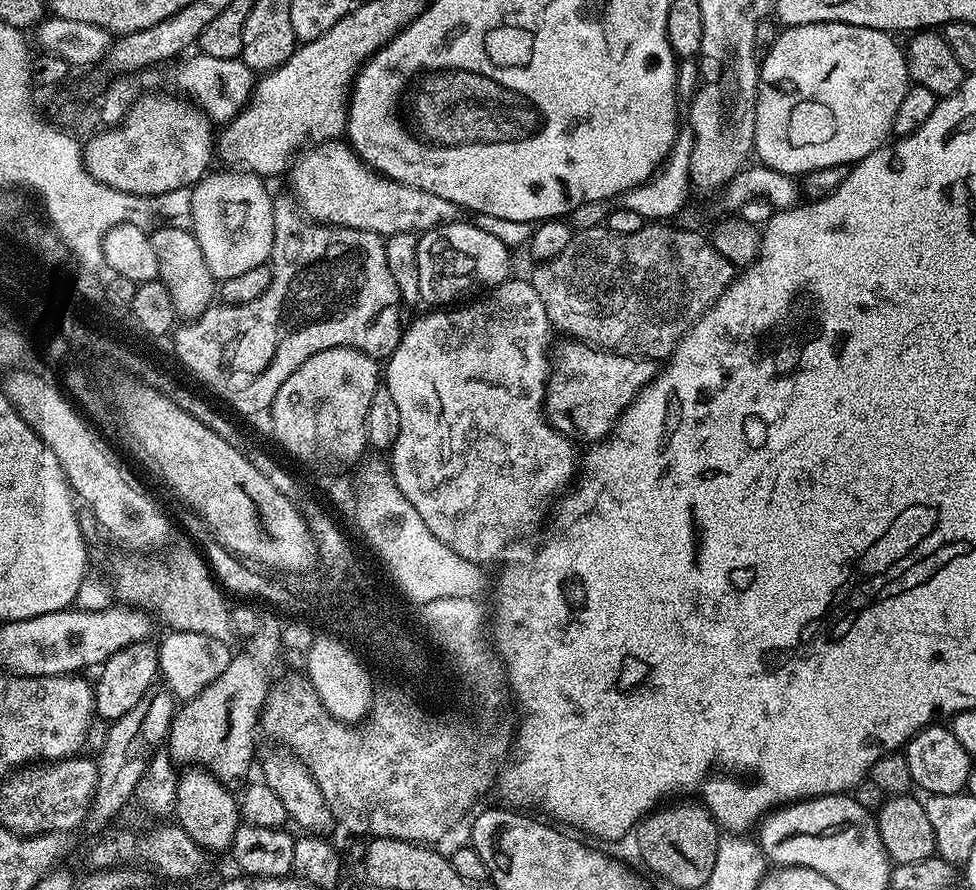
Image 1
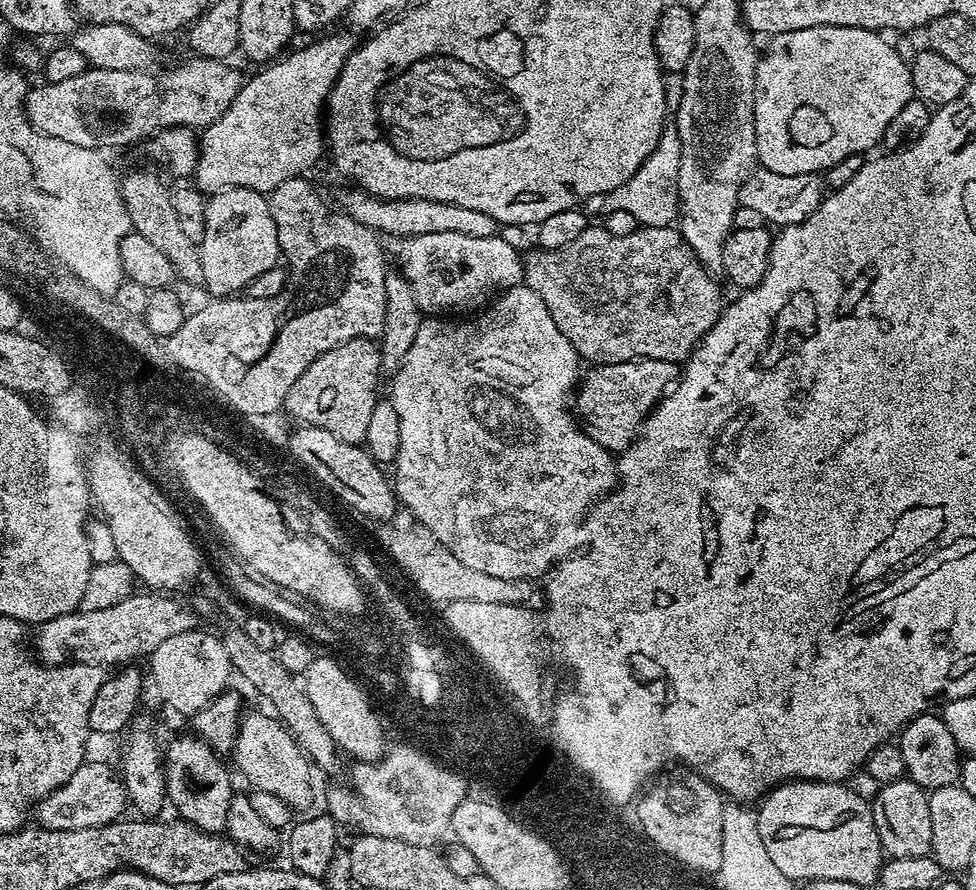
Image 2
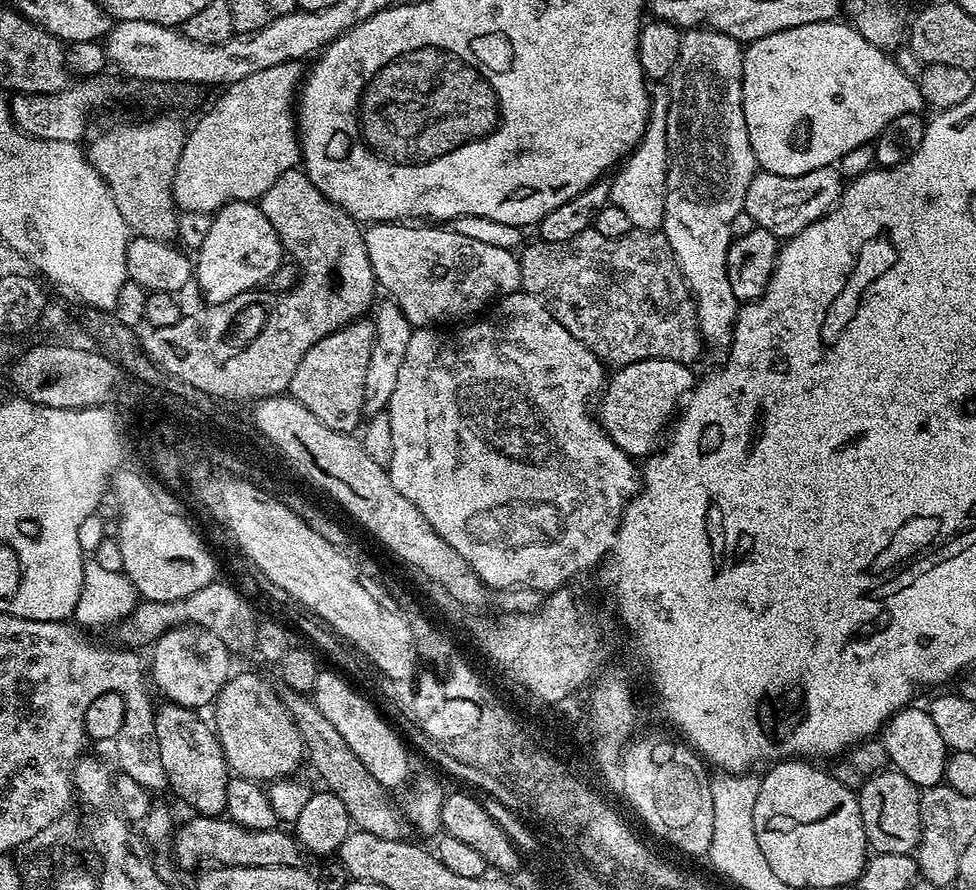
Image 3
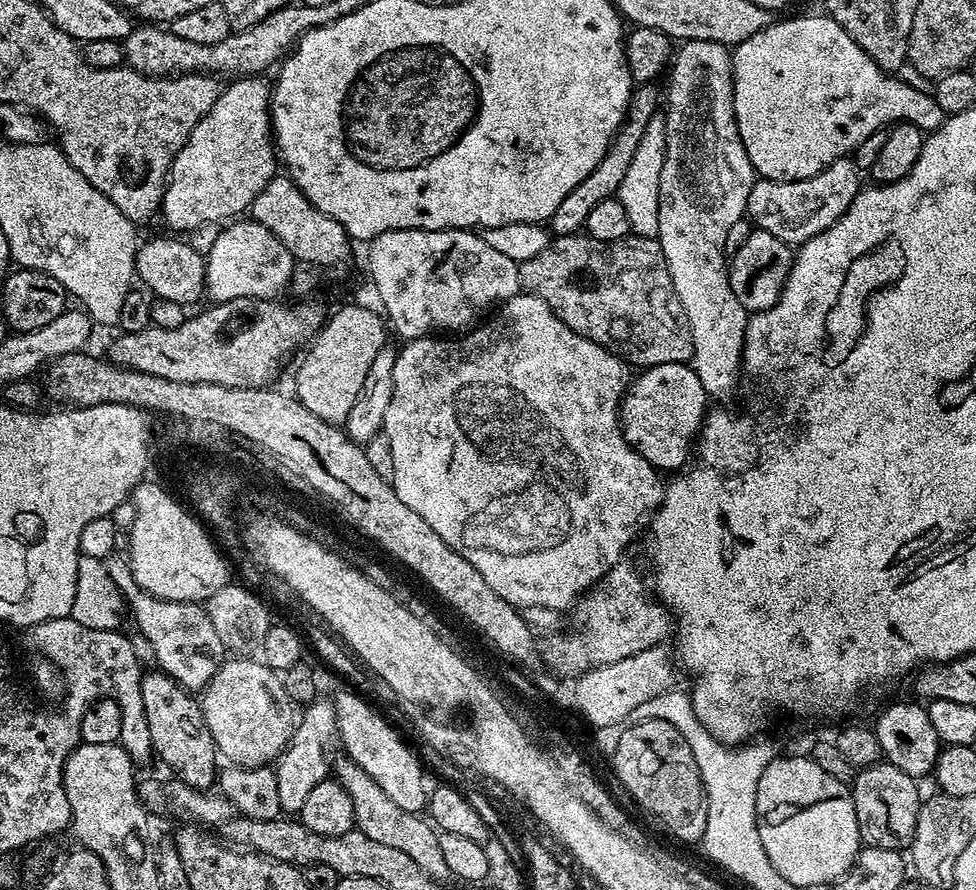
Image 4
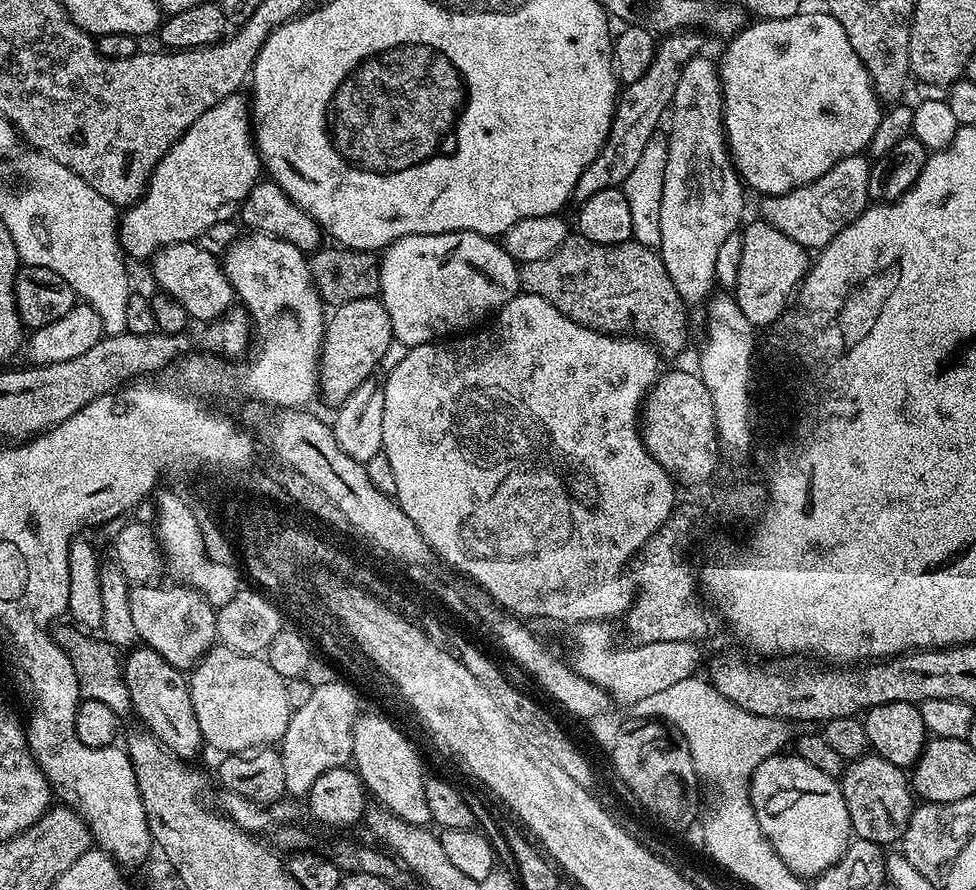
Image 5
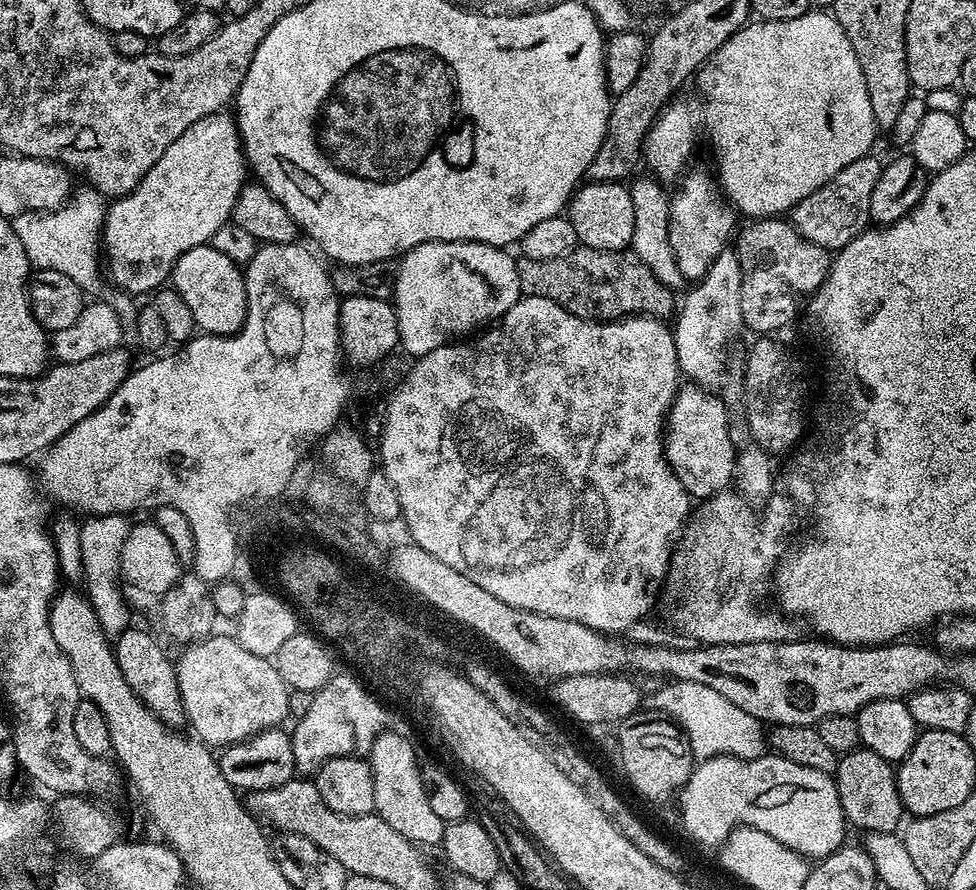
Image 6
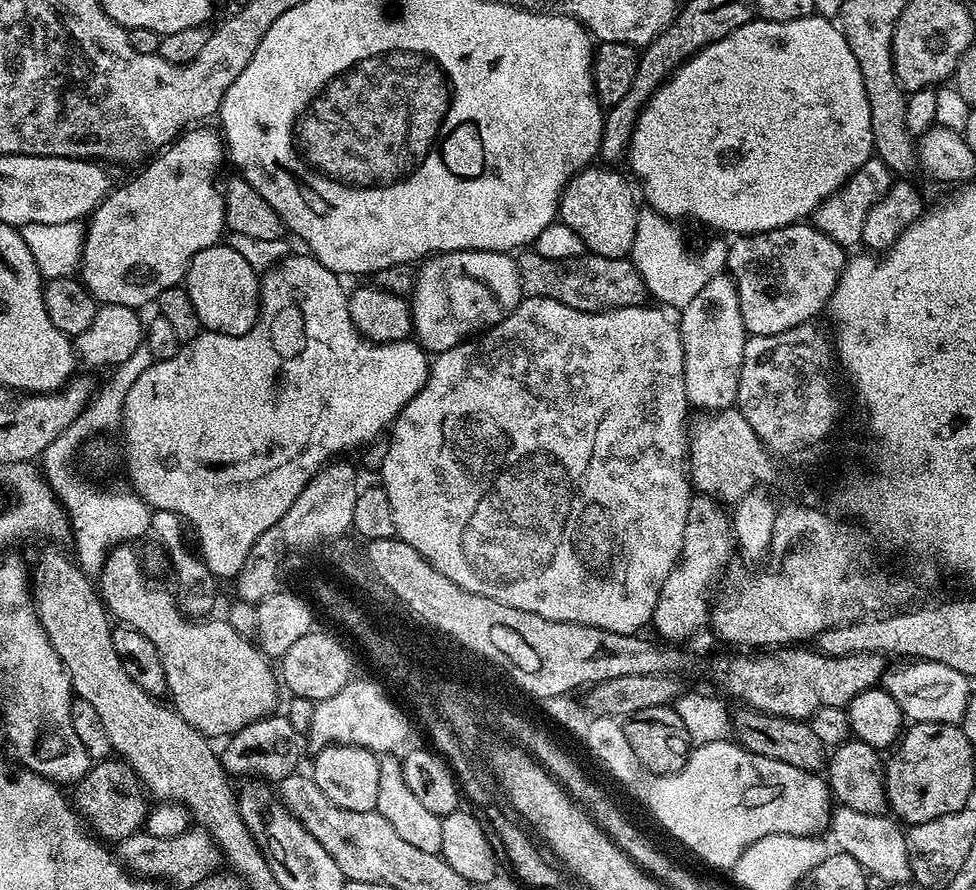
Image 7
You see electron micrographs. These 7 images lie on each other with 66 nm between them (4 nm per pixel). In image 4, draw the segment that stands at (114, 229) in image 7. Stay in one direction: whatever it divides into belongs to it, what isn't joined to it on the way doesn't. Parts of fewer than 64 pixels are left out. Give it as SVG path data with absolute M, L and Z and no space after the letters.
M263 75L242 76L231 81L232 84L223 89L218 98L218 102L214 102L214 106L210 106L210 110L200 119L198 126L194 126L194 130L190 130L190 138L186 138L186 142L182 146L182 150L178 150L178 154L174 158L172 168L168 172L168 183L164 186L164 200L160 204L160 212L164 220L173 228L171 231L176 234L188 234L192 229L197 228L199 224L207 224L209 222L228 222L233 218L239 217L241 214L247 213L251 209L254 198L258 198L258 194L262 194L262 186L266 186L266 182L270 182L272 177L278 172L278 153L274 147L274 137L272 134L272 113L270 105L272 102L272 89L269 81L264 81Z

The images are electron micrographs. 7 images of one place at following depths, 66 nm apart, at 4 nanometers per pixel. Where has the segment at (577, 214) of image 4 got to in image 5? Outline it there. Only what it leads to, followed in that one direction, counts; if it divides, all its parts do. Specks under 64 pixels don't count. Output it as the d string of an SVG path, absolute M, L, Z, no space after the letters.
M681 30L665 35L656 45L654 62L650 62L650 70L638 78L638 82L630 82L623 85L619 93L616 109L610 122L610 130L606 134L606 142L602 150L582 170L578 182L572 191L571 203L576 206L582 206L598 190L610 190L611 188L620 188L630 178L634 171L634 166L641 160L642 154L646 151L646 142L657 135L660 119L665 119L666 113L672 107L674 90L678 90L678 81L682 79L682 70L686 70L686 64L690 58L701 55L705 37L696 30Z

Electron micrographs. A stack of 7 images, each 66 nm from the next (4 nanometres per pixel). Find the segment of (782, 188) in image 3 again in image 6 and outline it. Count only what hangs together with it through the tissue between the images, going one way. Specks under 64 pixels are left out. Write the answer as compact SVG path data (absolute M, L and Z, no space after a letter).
M869 154L850 162L830 182L826 182L814 194L806 194L791 210L790 223L796 227L798 234L810 242L829 250L845 248L858 234L869 227L870 194L880 177L882 160L876 154Z

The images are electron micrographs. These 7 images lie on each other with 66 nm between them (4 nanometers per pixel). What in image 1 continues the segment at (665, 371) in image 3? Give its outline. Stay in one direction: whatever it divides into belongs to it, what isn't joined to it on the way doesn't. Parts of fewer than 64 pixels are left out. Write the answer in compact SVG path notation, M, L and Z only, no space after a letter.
M571 338L557 343L550 364L548 389L544 391L544 414L548 421L573 442L603 440L616 426L623 412L656 377L658 364L634 356L615 356Z

